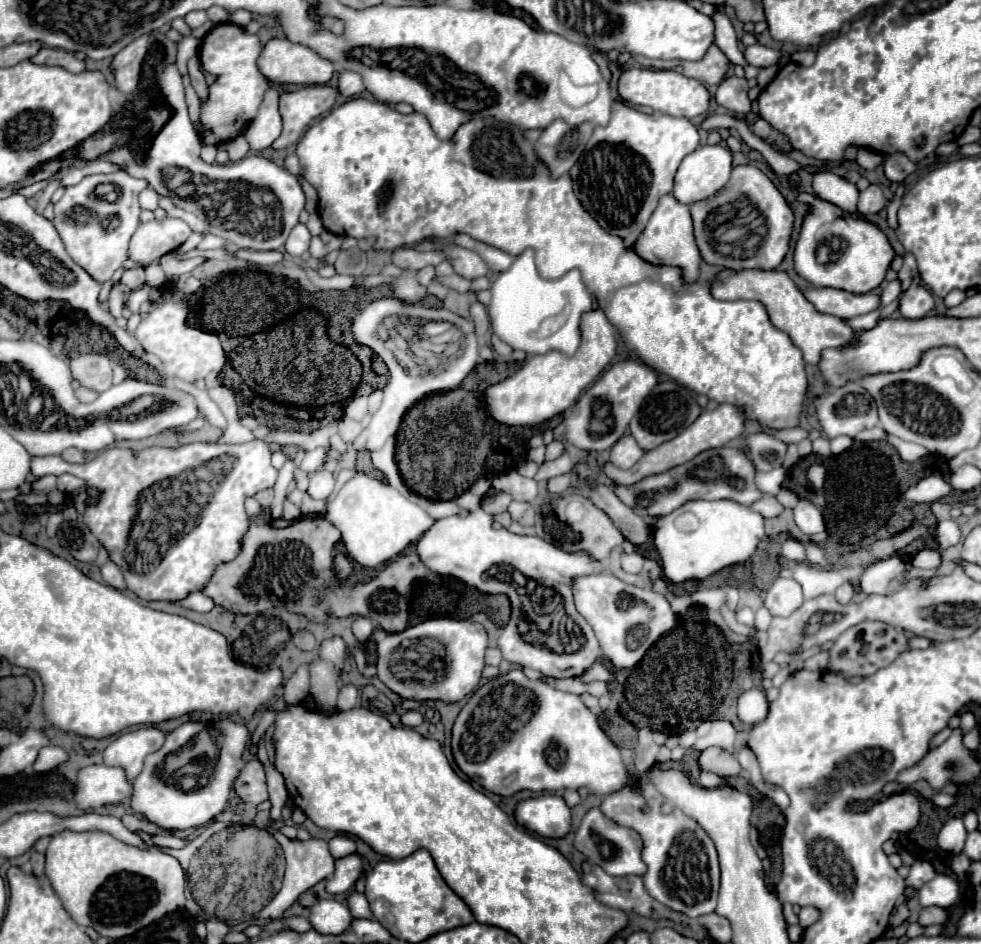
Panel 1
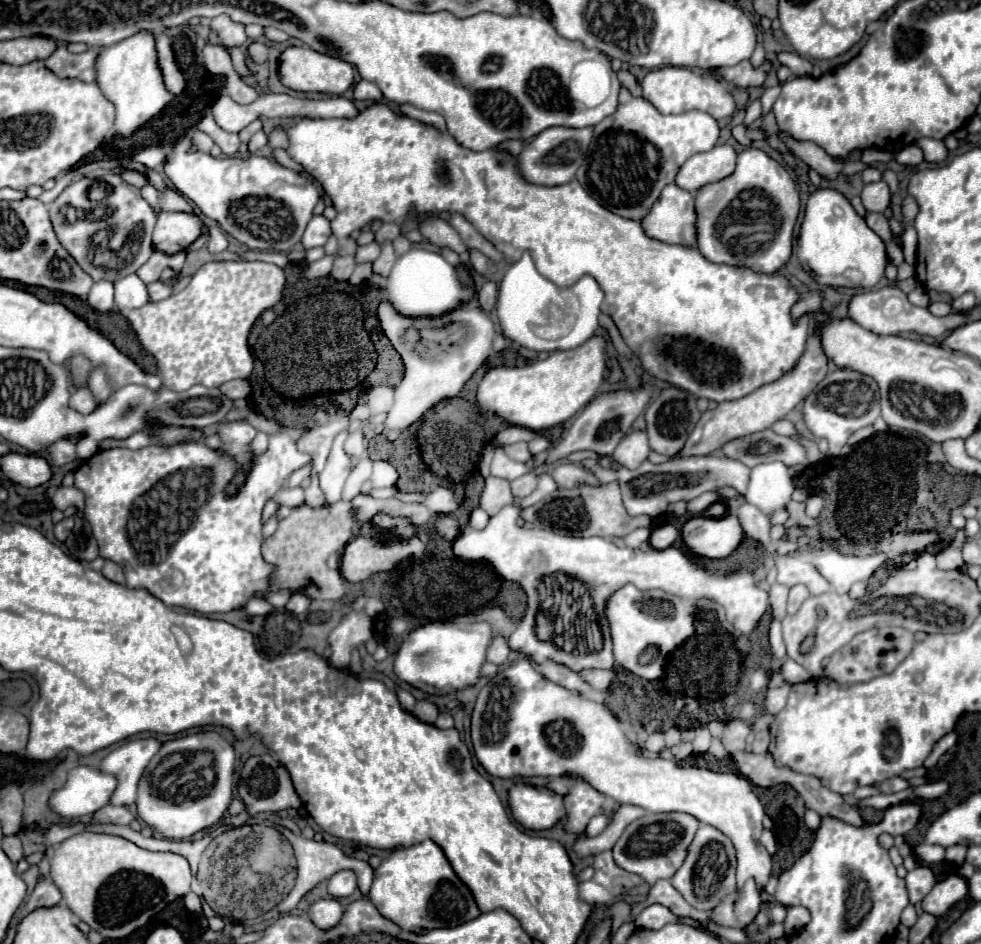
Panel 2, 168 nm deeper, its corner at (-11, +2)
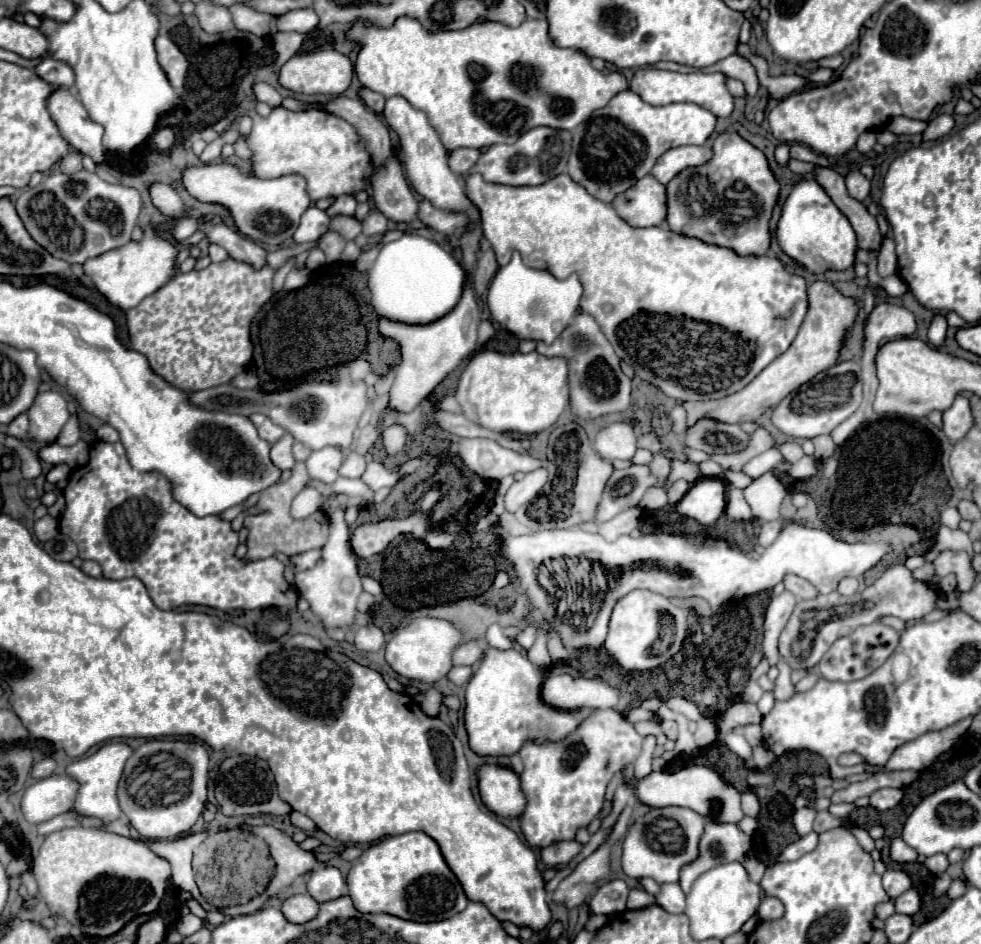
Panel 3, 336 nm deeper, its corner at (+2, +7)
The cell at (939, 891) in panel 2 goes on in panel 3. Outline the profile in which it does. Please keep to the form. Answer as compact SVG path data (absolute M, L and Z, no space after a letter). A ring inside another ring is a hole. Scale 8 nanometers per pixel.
M911 888L911 890L903 892L899 898L895 898L895 900L893 900L893 904L895 904L895 912L897 912L897 914L913 916L913 914L919 910L921 900L919 900L919 894Z

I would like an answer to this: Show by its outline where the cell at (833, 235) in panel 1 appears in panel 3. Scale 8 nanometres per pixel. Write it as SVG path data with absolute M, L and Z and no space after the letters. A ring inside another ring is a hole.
M799 180L791 188L791 194L783 204L781 218L777 222L775 238L789 258L797 260L813 274L823 274L827 270L845 270L855 262L857 236L849 220L833 204L833 200L817 180Z

